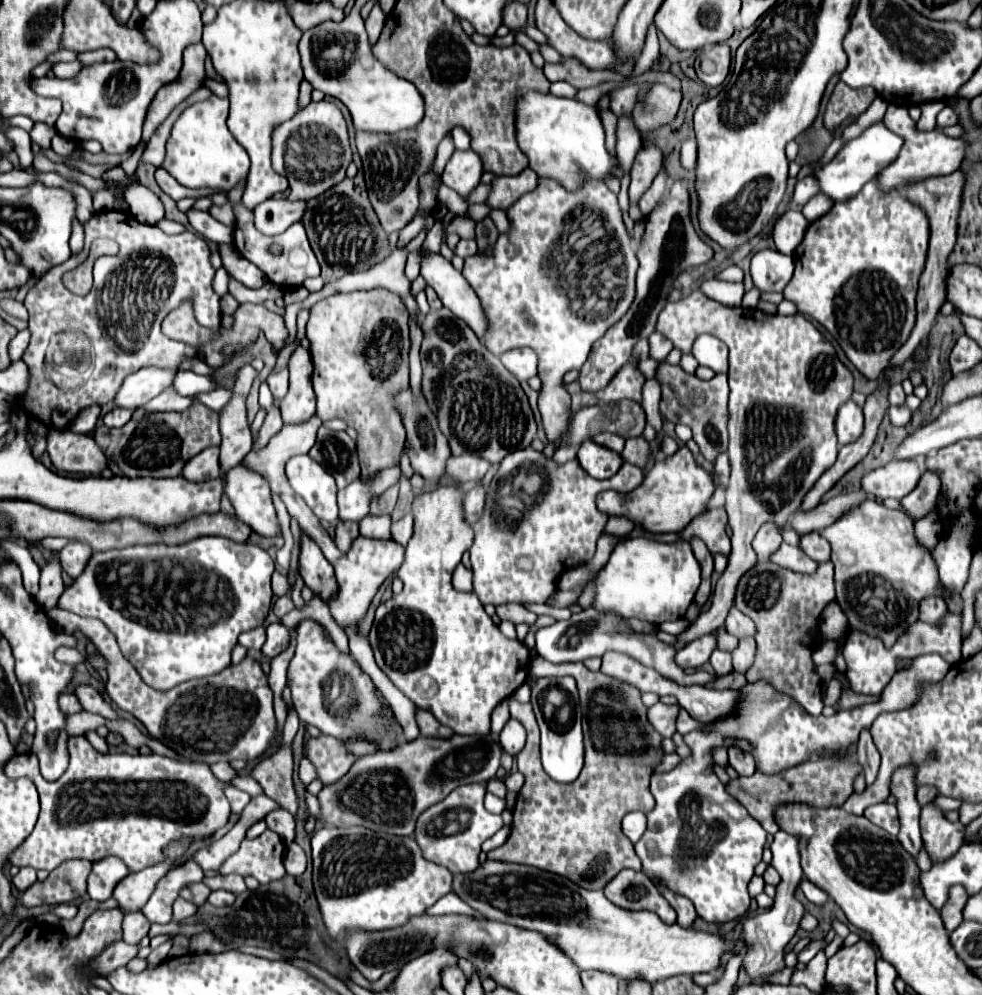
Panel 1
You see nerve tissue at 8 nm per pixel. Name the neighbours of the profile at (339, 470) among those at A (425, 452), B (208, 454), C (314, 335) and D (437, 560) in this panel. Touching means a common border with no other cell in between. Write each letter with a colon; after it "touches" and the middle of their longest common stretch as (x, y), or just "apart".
A: apart
B: apart
C: touches (358, 457)
D: apart

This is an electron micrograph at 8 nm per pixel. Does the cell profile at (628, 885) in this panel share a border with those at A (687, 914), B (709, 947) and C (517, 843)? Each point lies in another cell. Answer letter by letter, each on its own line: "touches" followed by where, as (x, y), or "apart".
A: touches (667, 902)
B: touches (637, 910)
C: touches (619, 872)

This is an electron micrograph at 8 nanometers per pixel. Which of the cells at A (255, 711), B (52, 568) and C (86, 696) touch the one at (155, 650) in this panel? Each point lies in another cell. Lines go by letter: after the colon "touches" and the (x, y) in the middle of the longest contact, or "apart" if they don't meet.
A: touches (129, 660)
B: touches (59, 596)
C: apart

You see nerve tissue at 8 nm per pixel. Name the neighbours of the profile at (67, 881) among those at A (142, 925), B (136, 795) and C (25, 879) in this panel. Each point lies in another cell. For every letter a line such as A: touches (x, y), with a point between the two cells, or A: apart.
A: apart
B: touches (72, 859)
C: touches (26, 888)

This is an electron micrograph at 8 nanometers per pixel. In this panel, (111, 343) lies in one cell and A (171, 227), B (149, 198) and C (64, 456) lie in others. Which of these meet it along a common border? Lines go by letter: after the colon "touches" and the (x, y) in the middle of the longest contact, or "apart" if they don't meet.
A: touches (166, 232)
B: touches (138, 220)
C: touches (58, 427)

